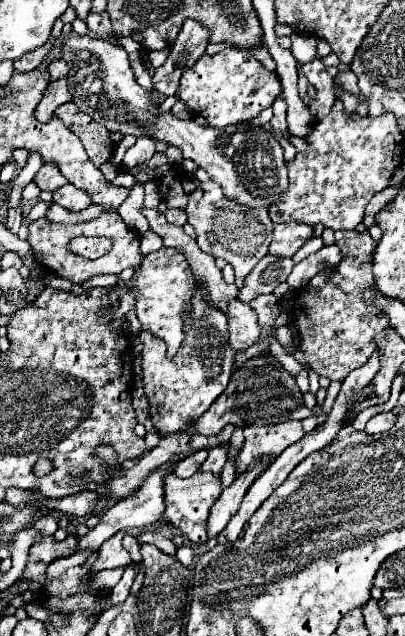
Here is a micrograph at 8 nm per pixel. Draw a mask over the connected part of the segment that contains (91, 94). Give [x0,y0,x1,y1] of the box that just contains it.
[61,34,287,208]

